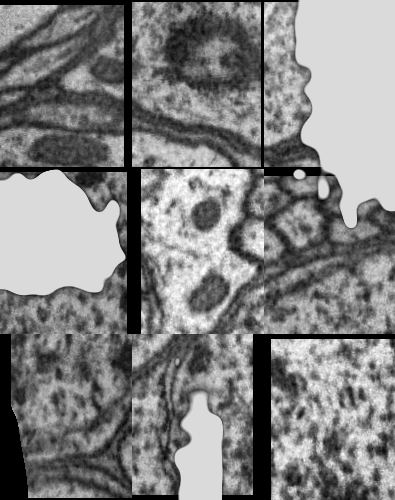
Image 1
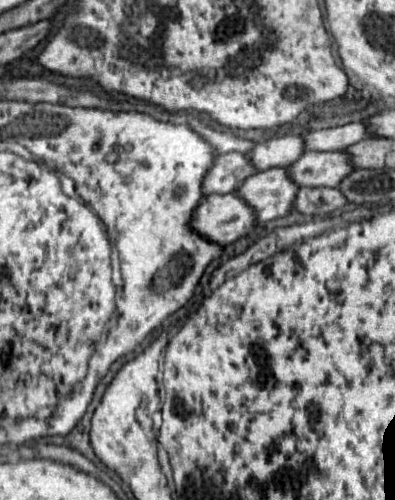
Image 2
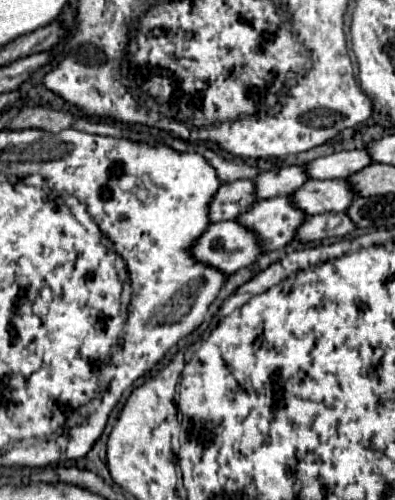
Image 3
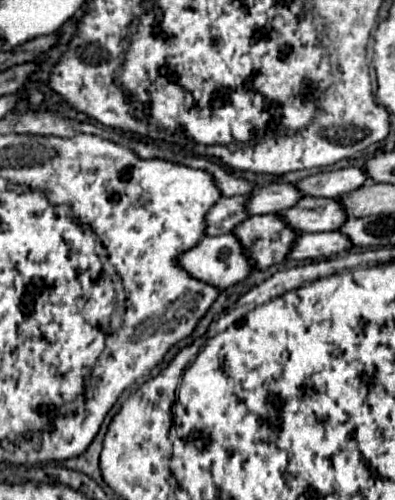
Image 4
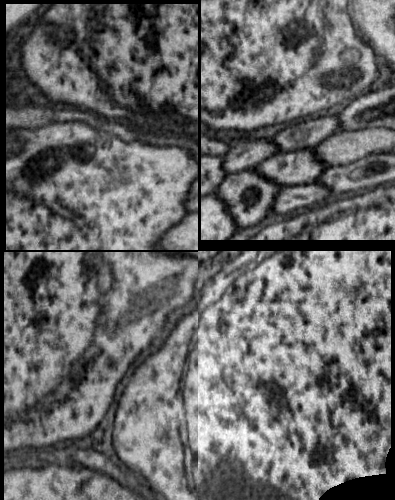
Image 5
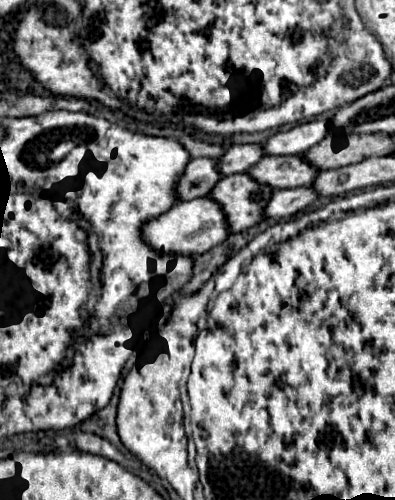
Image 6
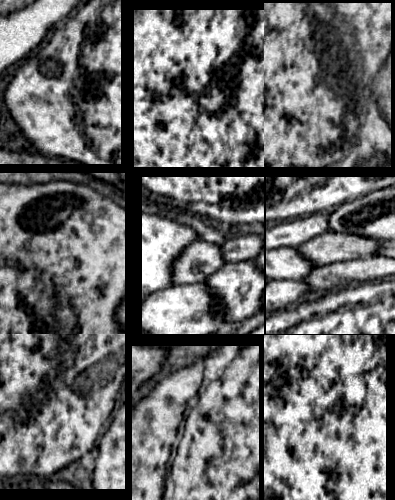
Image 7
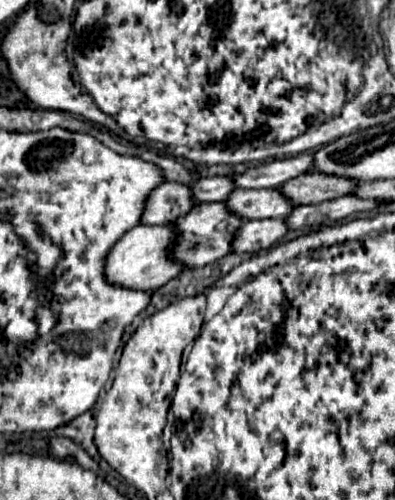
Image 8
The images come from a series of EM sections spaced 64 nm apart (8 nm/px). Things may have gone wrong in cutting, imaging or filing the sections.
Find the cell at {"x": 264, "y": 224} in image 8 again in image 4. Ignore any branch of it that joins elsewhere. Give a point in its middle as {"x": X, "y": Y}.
{"x": 310, "y": 247}

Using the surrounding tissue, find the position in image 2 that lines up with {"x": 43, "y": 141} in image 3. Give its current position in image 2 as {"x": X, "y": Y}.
{"x": 24, "y": 118}

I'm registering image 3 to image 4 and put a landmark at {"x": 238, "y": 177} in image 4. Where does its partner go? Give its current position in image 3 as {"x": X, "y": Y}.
{"x": 228, "y": 167}

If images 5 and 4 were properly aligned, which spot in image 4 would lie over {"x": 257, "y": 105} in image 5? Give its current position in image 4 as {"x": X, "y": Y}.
{"x": 271, "y": 153}

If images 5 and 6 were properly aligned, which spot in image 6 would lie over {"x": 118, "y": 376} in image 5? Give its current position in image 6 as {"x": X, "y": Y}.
{"x": 123, "y": 362}

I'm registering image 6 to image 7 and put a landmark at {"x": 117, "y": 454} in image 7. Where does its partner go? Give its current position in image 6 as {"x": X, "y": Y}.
{"x": 136, "y": 400}

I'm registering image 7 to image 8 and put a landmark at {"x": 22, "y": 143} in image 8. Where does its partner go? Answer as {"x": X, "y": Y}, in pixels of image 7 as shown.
{"x": 20, "y": 202}

